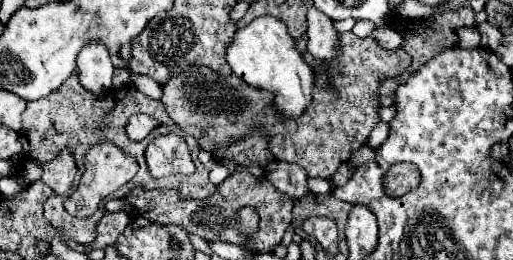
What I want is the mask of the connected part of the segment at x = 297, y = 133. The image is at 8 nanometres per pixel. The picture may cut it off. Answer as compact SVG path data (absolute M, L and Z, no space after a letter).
M342 33L340 35L338 51L340 51L340 55L334 57L330 61L330 67L326 69L334 89L326 91L326 89L314 87L312 103L304 109L304 113L298 119L280 117L280 113L274 105L274 93L250 87L250 85L246 85L246 81L238 79L236 75L224 77L224 75L220 75L220 73L216 73L208 67L190 67L184 73L172 75L166 81L166 85L162 85L164 95L162 95L160 103L164 103L164 109L170 115L170 119L176 123L176 127L182 129L184 133L192 135L200 143L200 149L204 149L204 151L216 151L218 147L228 147L228 145L240 141L240 137L246 137L256 127L262 127L262 133L268 139L268 149L276 159L300 165L306 171L308 177L330 179L342 161L348 161L350 155L356 149L366 145L370 131L380 121L378 119L378 109L380 109L380 105L378 105L378 85L384 79L398 77L400 73L404 73L410 67L410 61L412 61L410 55L402 49L388 51L388 49L378 47L372 37L360 39L354 33Z

